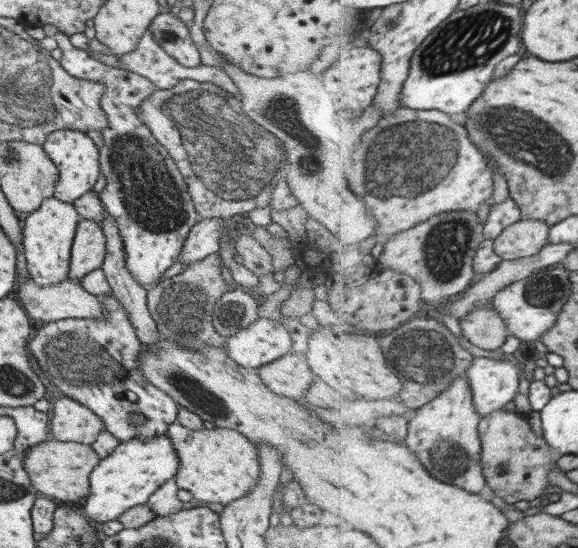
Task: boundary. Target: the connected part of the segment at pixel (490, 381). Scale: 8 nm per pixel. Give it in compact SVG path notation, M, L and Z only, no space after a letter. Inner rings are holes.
M513 355L513 358L517 366L512 361L478 357L467 369L468 383L475 394L476 409L482 417L504 409L518 397L522 359L518 355Z

